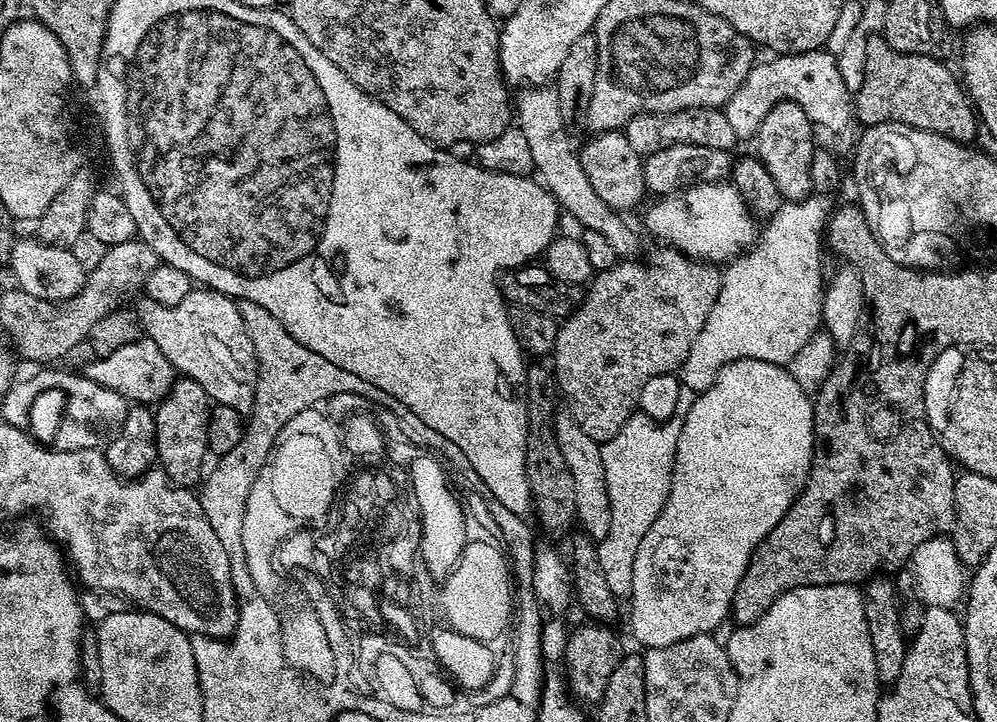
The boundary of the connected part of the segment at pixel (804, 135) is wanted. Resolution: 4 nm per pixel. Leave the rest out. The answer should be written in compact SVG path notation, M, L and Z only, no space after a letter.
M789 100L774 105L770 114L762 118L762 126L758 126L754 137L755 155L770 170L770 178L774 178L774 186L778 186L781 197L785 201L805 200L813 195L814 189L810 182L810 158L814 158L818 141L817 133L810 118L806 118L806 110Z

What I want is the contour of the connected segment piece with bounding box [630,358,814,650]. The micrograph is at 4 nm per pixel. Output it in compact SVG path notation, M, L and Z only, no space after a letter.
M754 358L735 360L722 368L716 381L706 391L699 393L696 400L687 408L682 416L682 430L678 434L678 450L674 454L674 470L670 494L666 498L666 506L658 518L654 518L654 526L646 530L646 538L642 538L642 546L638 546L638 554L634 554L634 574L632 575L632 636L641 644L641 649L674 646L674 642L682 642L686 638L707 636L715 633L716 627L725 619L729 619L732 611L734 590L738 590L738 582L742 582L742 574L746 574L746 566L752 557L752 551L782 522L784 515L795 502L797 494L804 487L808 471L812 465L812 405L809 393L798 386L791 371L783 364L762 362Z

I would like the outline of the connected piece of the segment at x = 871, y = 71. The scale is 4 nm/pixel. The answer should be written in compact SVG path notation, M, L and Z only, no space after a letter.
M876 34L868 40L868 45L864 48L864 77L860 80L860 89L857 87L854 92L854 116L857 121L861 120L861 125L871 126L874 124L905 124L911 128L917 128L920 132L933 132L939 136L948 136L951 140L959 140L968 142L972 135L975 134L976 128L978 132L978 117L969 101L968 93L964 91L961 81L958 79L957 73L947 68L940 60L935 60L935 55L919 56L918 54L902 54L898 50L894 50L887 42L884 41L883 35Z

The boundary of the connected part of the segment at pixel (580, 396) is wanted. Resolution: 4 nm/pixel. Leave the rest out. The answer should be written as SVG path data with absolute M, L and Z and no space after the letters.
M671 246L656 247L660 248L653 250L648 264L639 264L641 261L636 258L624 258L610 269L597 271L587 285L584 301L569 316L563 317L562 323L558 327L558 338L550 360L554 365L554 375L559 391L562 393L562 400L564 396L565 402L568 403L567 415L572 416L574 422L578 422L578 426L582 426L582 430L586 430L586 434L590 434L590 438L601 442L614 438L614 434L618 434L618 430L622 430L625 422L631 418L633 412L637 411L640 391L642 386L646 386L646 382L650 382L650 378L658 378L658 374L667 372L675 373L684 365L686 354L690 354L690 346L694 346L694 338L698 338L698 330L702 330L702 326L718 298L722 272L717 265L703 260L693 260L691 256L686 256Z

